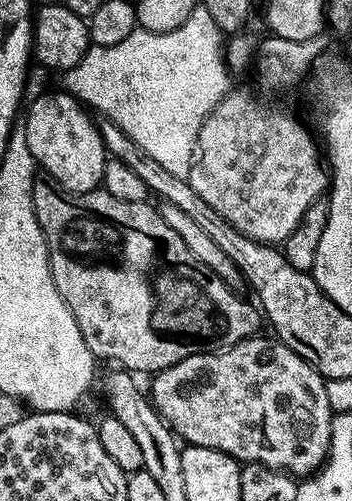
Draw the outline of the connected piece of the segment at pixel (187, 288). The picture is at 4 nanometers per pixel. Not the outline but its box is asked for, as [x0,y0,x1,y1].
[31,176,260,376]

